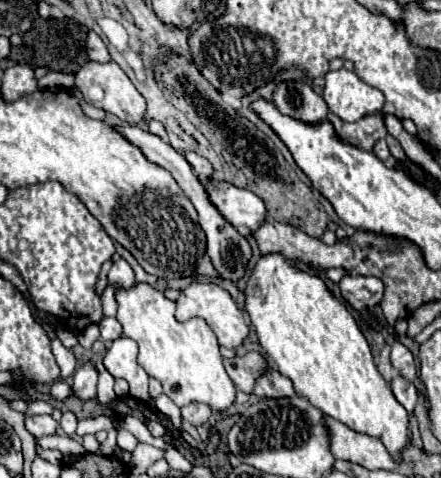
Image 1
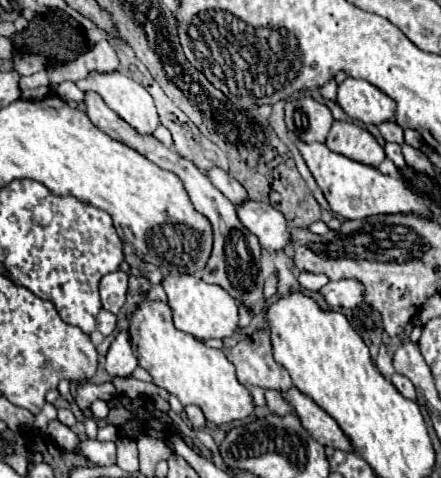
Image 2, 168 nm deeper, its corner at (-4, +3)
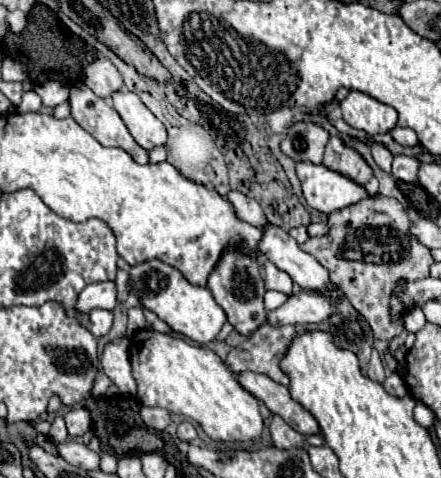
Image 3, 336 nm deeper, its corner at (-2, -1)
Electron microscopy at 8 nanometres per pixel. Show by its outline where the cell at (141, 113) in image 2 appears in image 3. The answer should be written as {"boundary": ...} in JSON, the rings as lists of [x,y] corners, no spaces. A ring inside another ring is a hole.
{"boundary":[[[117,91],[117,95],[113,95],[109,101],[115,107],[115,111],[121,115],[121,119],[125,121],[133,139],[143,149],[151,151],[153,147],[165,145],[167,141],[165,125],[141,103],[141,99],[135,93]]]}

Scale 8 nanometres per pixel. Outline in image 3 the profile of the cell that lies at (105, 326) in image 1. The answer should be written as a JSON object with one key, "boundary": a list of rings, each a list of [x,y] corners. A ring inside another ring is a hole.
{"boundary":[[[93,309],[93,311],[89,311],[89,331],[95,337],[107,335],[109,329],[111,329],[111,325],[113,325],[113,313],[111,311],[105,311],[105,309]]]}

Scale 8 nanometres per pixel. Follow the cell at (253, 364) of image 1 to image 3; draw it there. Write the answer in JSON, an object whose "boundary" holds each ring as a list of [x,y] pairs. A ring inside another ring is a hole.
{"boundary":[[[263,323],[239,347],[231,349],[227,357],[227,365],[233,373],[255,371],[271,377],[281,385],[289,385],[289,377],[281,371],[279,363],[285,357],[295,335],[297,331],[293,325],[271,327]]]}

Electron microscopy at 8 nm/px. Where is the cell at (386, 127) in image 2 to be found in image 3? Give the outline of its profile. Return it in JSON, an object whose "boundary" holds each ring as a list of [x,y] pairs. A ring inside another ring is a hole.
{"boundary":[[[373,145],[371,147],[371,155],[373,155],[373,159],[375,159],[375,163],[385,171],[385,173],[389,173],[391,175],[391,151],[389,149],[385,149],[385,147],[381,147],[381,145]]]}

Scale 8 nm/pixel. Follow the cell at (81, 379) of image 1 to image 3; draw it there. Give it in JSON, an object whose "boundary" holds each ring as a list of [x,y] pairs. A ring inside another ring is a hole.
{"boundary":[[[73,407],[65,415],[65,425],[69,431],[69,437],[81,437],[91,429],[91,417],[85,407]]]}

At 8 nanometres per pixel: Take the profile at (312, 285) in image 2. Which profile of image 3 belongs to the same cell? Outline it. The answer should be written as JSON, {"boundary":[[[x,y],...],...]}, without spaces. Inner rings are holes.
{"boundary":[[[267,291],[265,293],[265,309],[267,311],[277,309],[277,307],[281,307],[281,303],[285,303],[285,299],[287,299],[287,295],[283,295],[279,291]]]}

